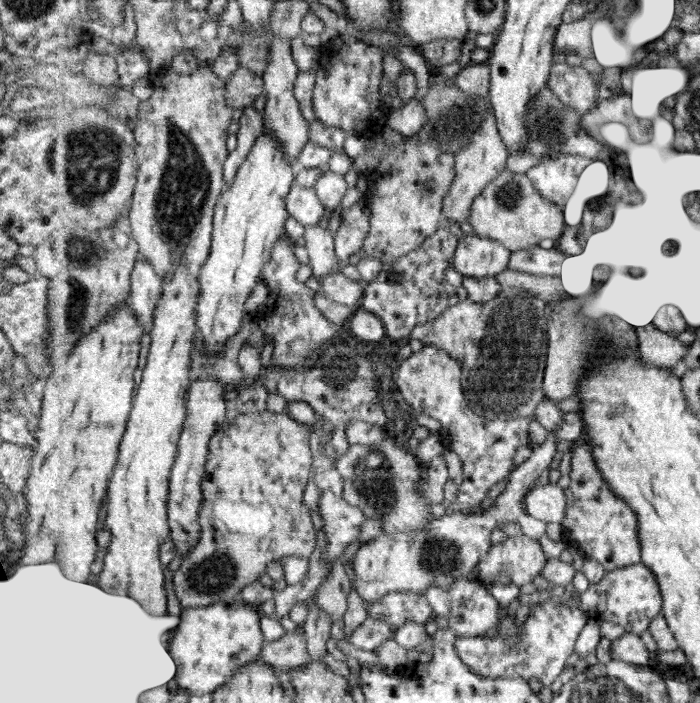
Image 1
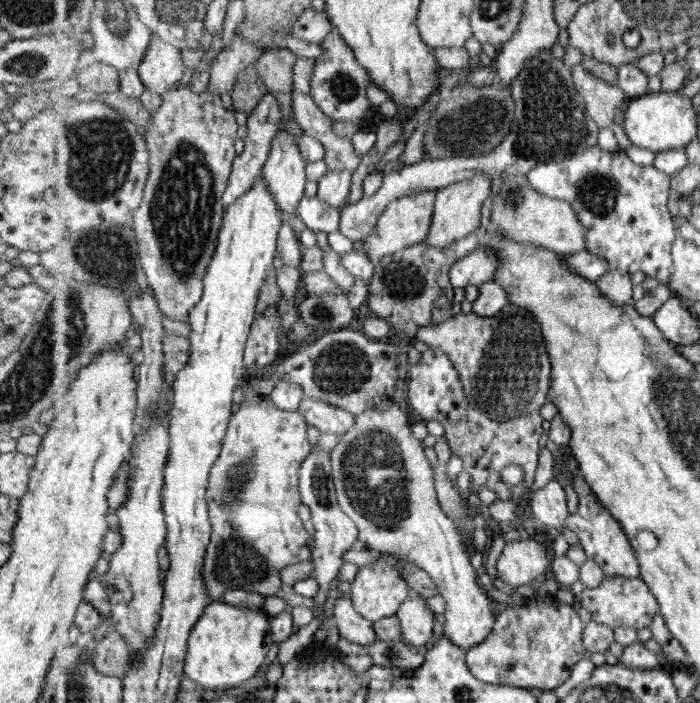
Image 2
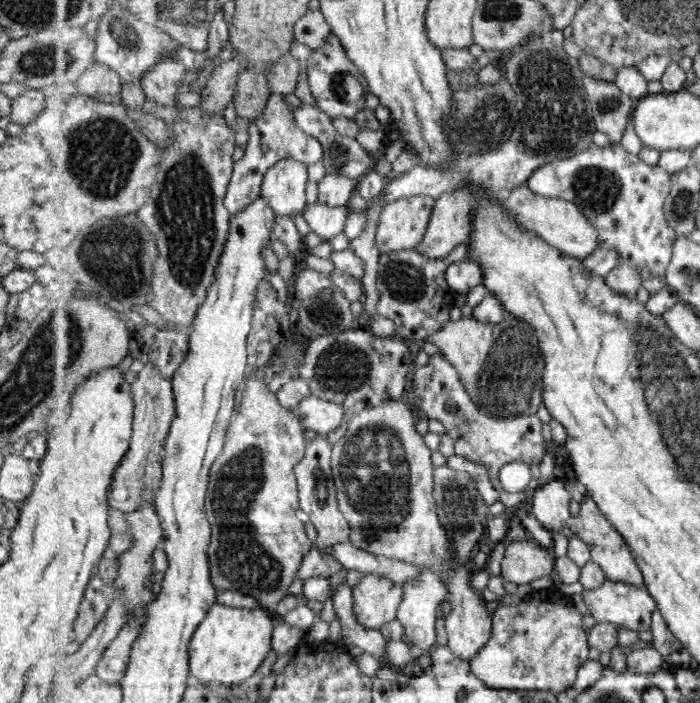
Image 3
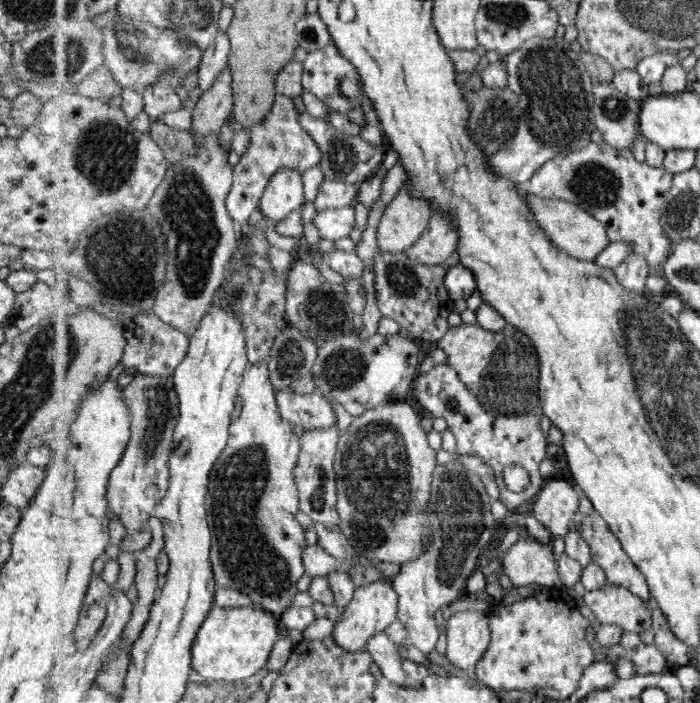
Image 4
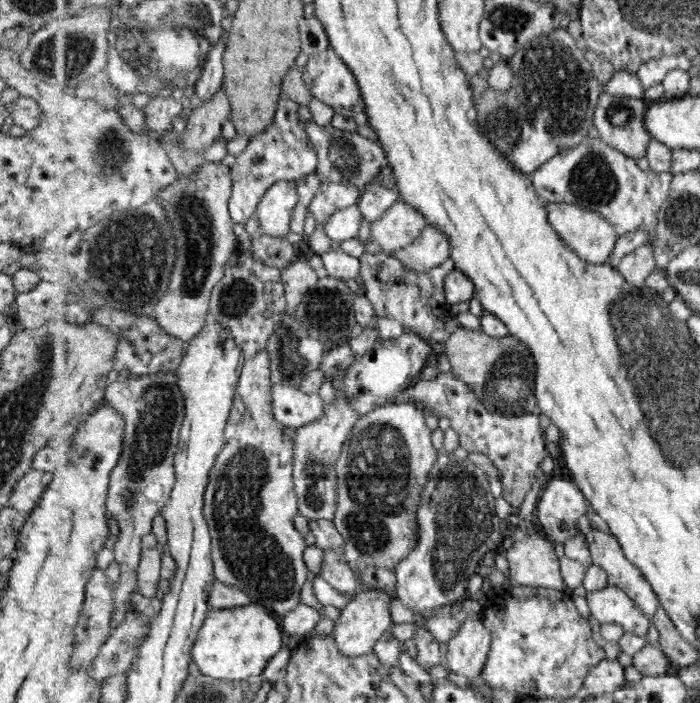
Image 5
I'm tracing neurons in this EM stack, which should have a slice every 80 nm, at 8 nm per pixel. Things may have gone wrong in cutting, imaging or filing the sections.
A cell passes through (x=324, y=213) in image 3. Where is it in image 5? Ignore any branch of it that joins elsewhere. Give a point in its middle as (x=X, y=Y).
(x=346, y=223)

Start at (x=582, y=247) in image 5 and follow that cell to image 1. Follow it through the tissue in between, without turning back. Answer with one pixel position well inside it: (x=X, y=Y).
(x=512, y=211)

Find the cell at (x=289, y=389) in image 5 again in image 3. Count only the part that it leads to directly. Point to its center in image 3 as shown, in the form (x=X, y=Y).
(x=321, y=417)

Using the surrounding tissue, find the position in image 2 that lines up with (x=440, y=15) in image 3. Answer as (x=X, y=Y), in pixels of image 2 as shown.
(x=440, y=15)

